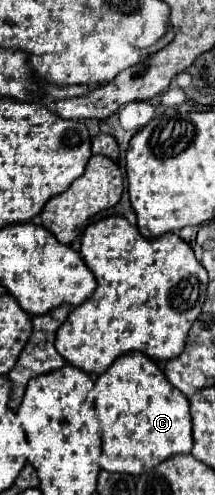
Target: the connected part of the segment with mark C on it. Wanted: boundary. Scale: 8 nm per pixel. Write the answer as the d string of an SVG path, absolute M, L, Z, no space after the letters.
M137 351L137 353L127 353L119 357L103 375L93 380L95 384L91 395L93 395L93 403L99 413L99 423L101 423L101 457L99 457L101 469L109 473L141 475L173 455L191 453L189 401L185 395L179 393L179 389L175 389L167 381L165 373L145 353Z

